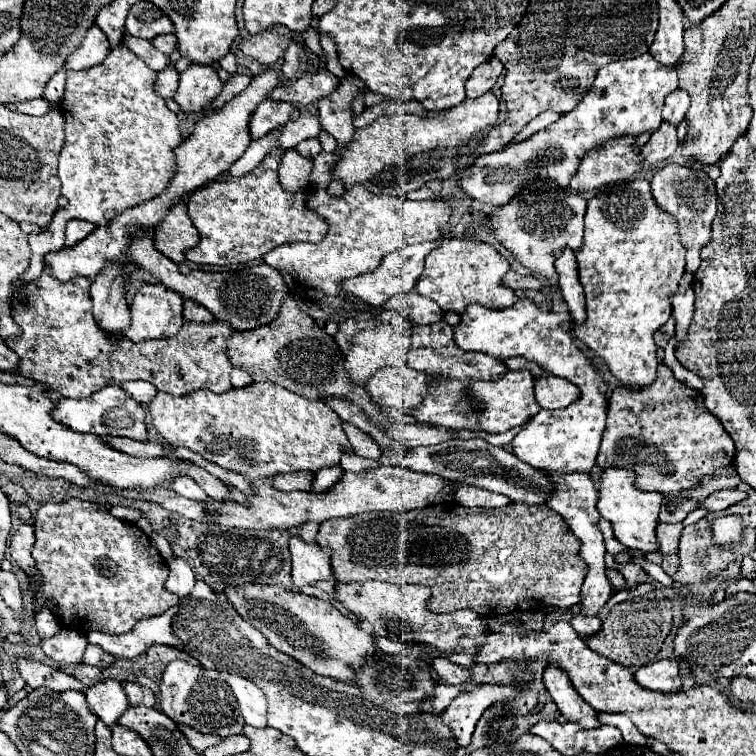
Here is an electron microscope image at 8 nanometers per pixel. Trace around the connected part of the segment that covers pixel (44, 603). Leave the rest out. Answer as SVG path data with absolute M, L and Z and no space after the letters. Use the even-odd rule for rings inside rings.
M69 499L65 503L43 503L35 515L35 547L31 551L33 559L35 559L35 569L39 573L39 579L37 577L29 577L29 587L33 591L33 597L35 597L35 603L33 603L33 611L39 613L43 607L49 609L63 627L69 627L73 631L81 631L81 635L87 635L89 631L103 631L103 633L109 633L109 635L121 635L121 633L127 633L127 631L133 631L133 627L141 621L141 619L147 619L147 617L153 617L153 615L161 615L163 611L167 611L169 607L173 607L177 603L177 595L173 595L171 591L165 589L165 579L169 575L167 571L167 565L165 565L165 559L161 555L157 555L157 549L149 543L149 537L135 525L135 523L129 523L129 521L121 521L117 517L113 517L109 513L109 505L103 505L103 503L91 503L91 501L83 501L83 499Z

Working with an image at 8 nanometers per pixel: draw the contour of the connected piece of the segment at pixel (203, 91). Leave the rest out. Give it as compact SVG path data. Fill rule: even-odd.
M189 65L185 73L181 73L179 89L173 101L183 113L199 113L221 93L221 89L223 83L213 67Z

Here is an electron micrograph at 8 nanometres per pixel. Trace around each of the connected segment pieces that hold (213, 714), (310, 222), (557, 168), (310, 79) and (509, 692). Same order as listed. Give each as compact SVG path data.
M171 661L161 677L159 691L161 711L175 723L189 725L201 733L217 733L229 737L241 733L245 721L241 719L237 699L219 671L207 671L201 665L191 665L187 661Z
M271 151L271 155L267 155L257 167L255 171L251 171L245 177L237 177L237 179L219 179L219 181L211 181L209 185L197 189L189 201L187 201L187 213L195 225L195 229L199 231L199 243L197 247L187 249L185 257L191 263L197 265L233 265L233 263L247 263L247 261L255 261L261 259L265 253L269 253L271 249L283 245L283 243L293 243L293 241L307 241L307 243L319 243L325 233L327 233L327 221L319 215L315 215L313 211L309 211L305 207L305 197L309 195L311 189L299 191L299 193L287 193L281 183L279 183L279 161L281 161L283 151Z
M651 53L613 61L599 69L597 79L583 101L551 127L539 131L531 139L519 145L509 145L503 151L477 157L459 177L459 189L489 205L503 205L515 197L525 183L533 179L549 179L559 187L567 187L573 173L577 171L581 157L593 147L621 137L621 135L641 135L643 131L655 131L663 119L661 111L665 97L677 89L675 67L663 65L651 57Z
M319 69L315 73L303 73L297 81L291 81L287 87L279 85L271 91L271 99L289 101L295 105L309 105L327 97L339 87L339 79L331 75L327 69Z
M481 685L453 699L453 703L447 707L447 711L441 717L453 729L457 749L463 749L469 745L475 723L479 721L479 717L483 715L487 707L491 707L495 701L507 701L517 695L519 695L519 689L515 687Z

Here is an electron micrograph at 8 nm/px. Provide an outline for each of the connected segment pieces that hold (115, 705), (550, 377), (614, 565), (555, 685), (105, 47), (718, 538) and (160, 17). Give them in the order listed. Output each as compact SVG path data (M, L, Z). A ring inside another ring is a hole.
M103 679L95 683L85 691L85 695L89 709L109 727L115 725L121 713L125 711L125 707L129 707L125 691L121 683L115 679Z
M543 371L541 377L535 379L535 399L543 409L565 409L565 407L569 407L571 403L575 403L579 399L579 391L573 383L561 379L561 377L555 377L553 373Z
M609 553L605 557L605 561L607 561L607 567L609 569L615 569L615 571L619 571L625 577L627 587L635 587L635 585L639 585L639 583L643 583L647 579L647 573L639 565L633 565L633 563L617 563L615 558L611 557Z
M547 667L545 675L543 675L543 681L545 681L545 687L549 689L553 701L557 703L561 715L567 721L577 723L585 729L601 725L597 721L597 713L593 711L593 707L589 707L577 695L577 691L573 691L573 685L569 683L569 677L563 671L557 671L557 667Z
M93 25L89 27L81 45L67 57L65 67L73 71L83 71L87 67L99 65L107 55L109 55L109 41L105 33L97 25Z
M729 515L713 521L713 535L717 545L725 543L737 543L741 539L741 517L739 515Z
M139 1L129 9L125 31L133 37L153 39L159 33L173 33L171 19L149 1Z

